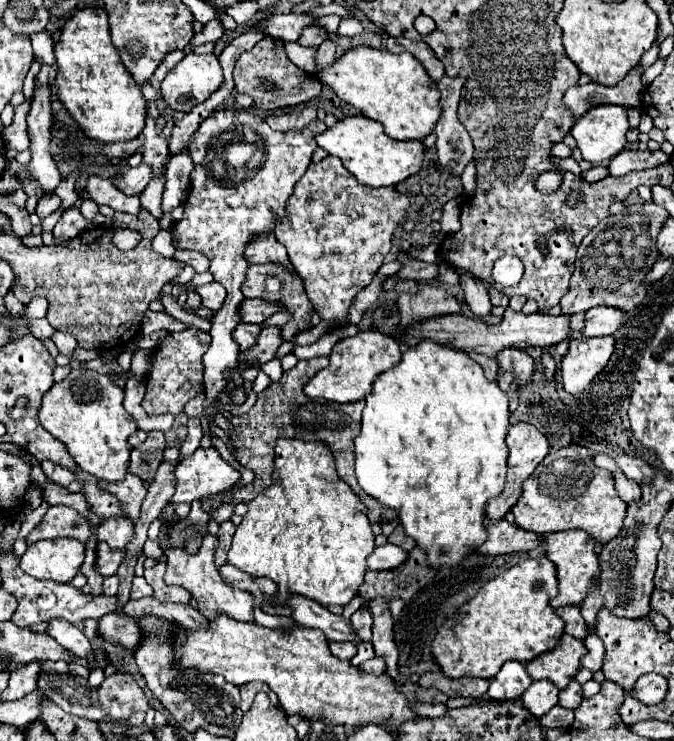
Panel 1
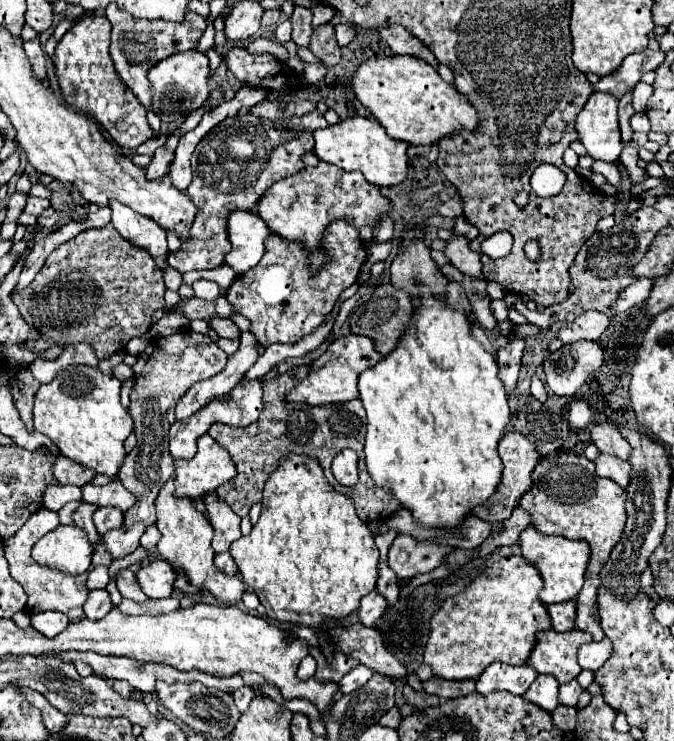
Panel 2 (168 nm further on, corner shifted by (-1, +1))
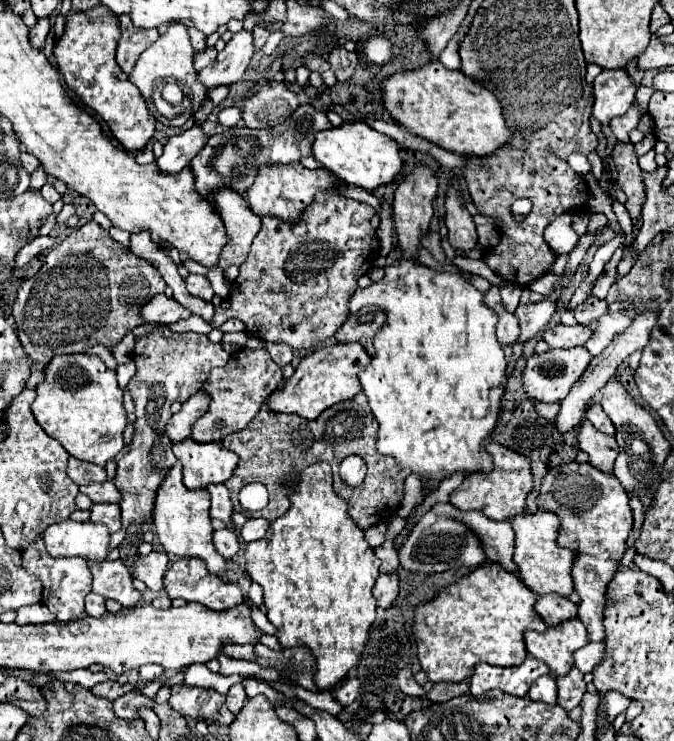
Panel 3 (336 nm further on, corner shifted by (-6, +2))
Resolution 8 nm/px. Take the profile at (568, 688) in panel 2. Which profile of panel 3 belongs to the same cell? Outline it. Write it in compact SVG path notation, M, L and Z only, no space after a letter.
M572 668L566 676L556 678L556 682L558 682L558 706L562 706L564 710L576 708L586 692L582 672L578 668Z

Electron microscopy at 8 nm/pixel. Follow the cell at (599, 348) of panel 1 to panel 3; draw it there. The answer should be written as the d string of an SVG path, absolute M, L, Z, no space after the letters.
M574 346L570 350L548 350L544 354L534 354L532 358L528 358L526 368L522 372L524 390L534 400L542 400L542 402L562 400L570 392L570 386L574 386L574 382L578 382L578 378L582 376L582 372L590 364L590 360L592 360L592 354L584 346Z

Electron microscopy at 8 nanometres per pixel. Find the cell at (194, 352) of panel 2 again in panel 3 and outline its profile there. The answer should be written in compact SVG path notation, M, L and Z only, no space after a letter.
M162 326L160 330L154 330L152 334L140 336L136 338L136 348L132 354L132 360L136 362L136 374L132 376L128 388L130 394L134 398L136 404L136 432L132 438L132 450L128 454L124 454L122 458L118 458L118 470L116 470L116 478L114 484L118 486L118 490L122 492L122 500L120 500L120 508L122 508L122 530L128 528L136 528L134 534L130 534L128 544L130 546L138 546L140 540L140 530L142 526L152 522L152 510L154 510L154 502L156 502L156 490L162 484L162 480L166 478L168 470L176 464L176 458L172 454L172 440L166 438L166 422L170 420L172 412L170 412L170 404L172 402L184 402L186 398L190 398L192 394L196 394L202 388L202 382L206 382L208 374L212 368L218 366L226 366L226 362L230 360L230 354L224 350L222 344L214 344L208 340L206 334L196 334L196 332L172 332L170 328Z

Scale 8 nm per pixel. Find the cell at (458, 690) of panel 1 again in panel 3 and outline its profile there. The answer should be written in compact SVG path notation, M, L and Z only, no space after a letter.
M438 682L432 686L432 690L426 694L432 702L448 702L450 698L468 694L470 684L468 682Z

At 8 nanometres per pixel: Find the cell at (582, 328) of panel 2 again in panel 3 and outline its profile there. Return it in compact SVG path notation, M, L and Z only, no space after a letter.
M558 324L546 330L542 338L550 344L550 348L574 348L574 346L584 346L590 334L592 334L592 328L584 324L576 324L576 326Z

